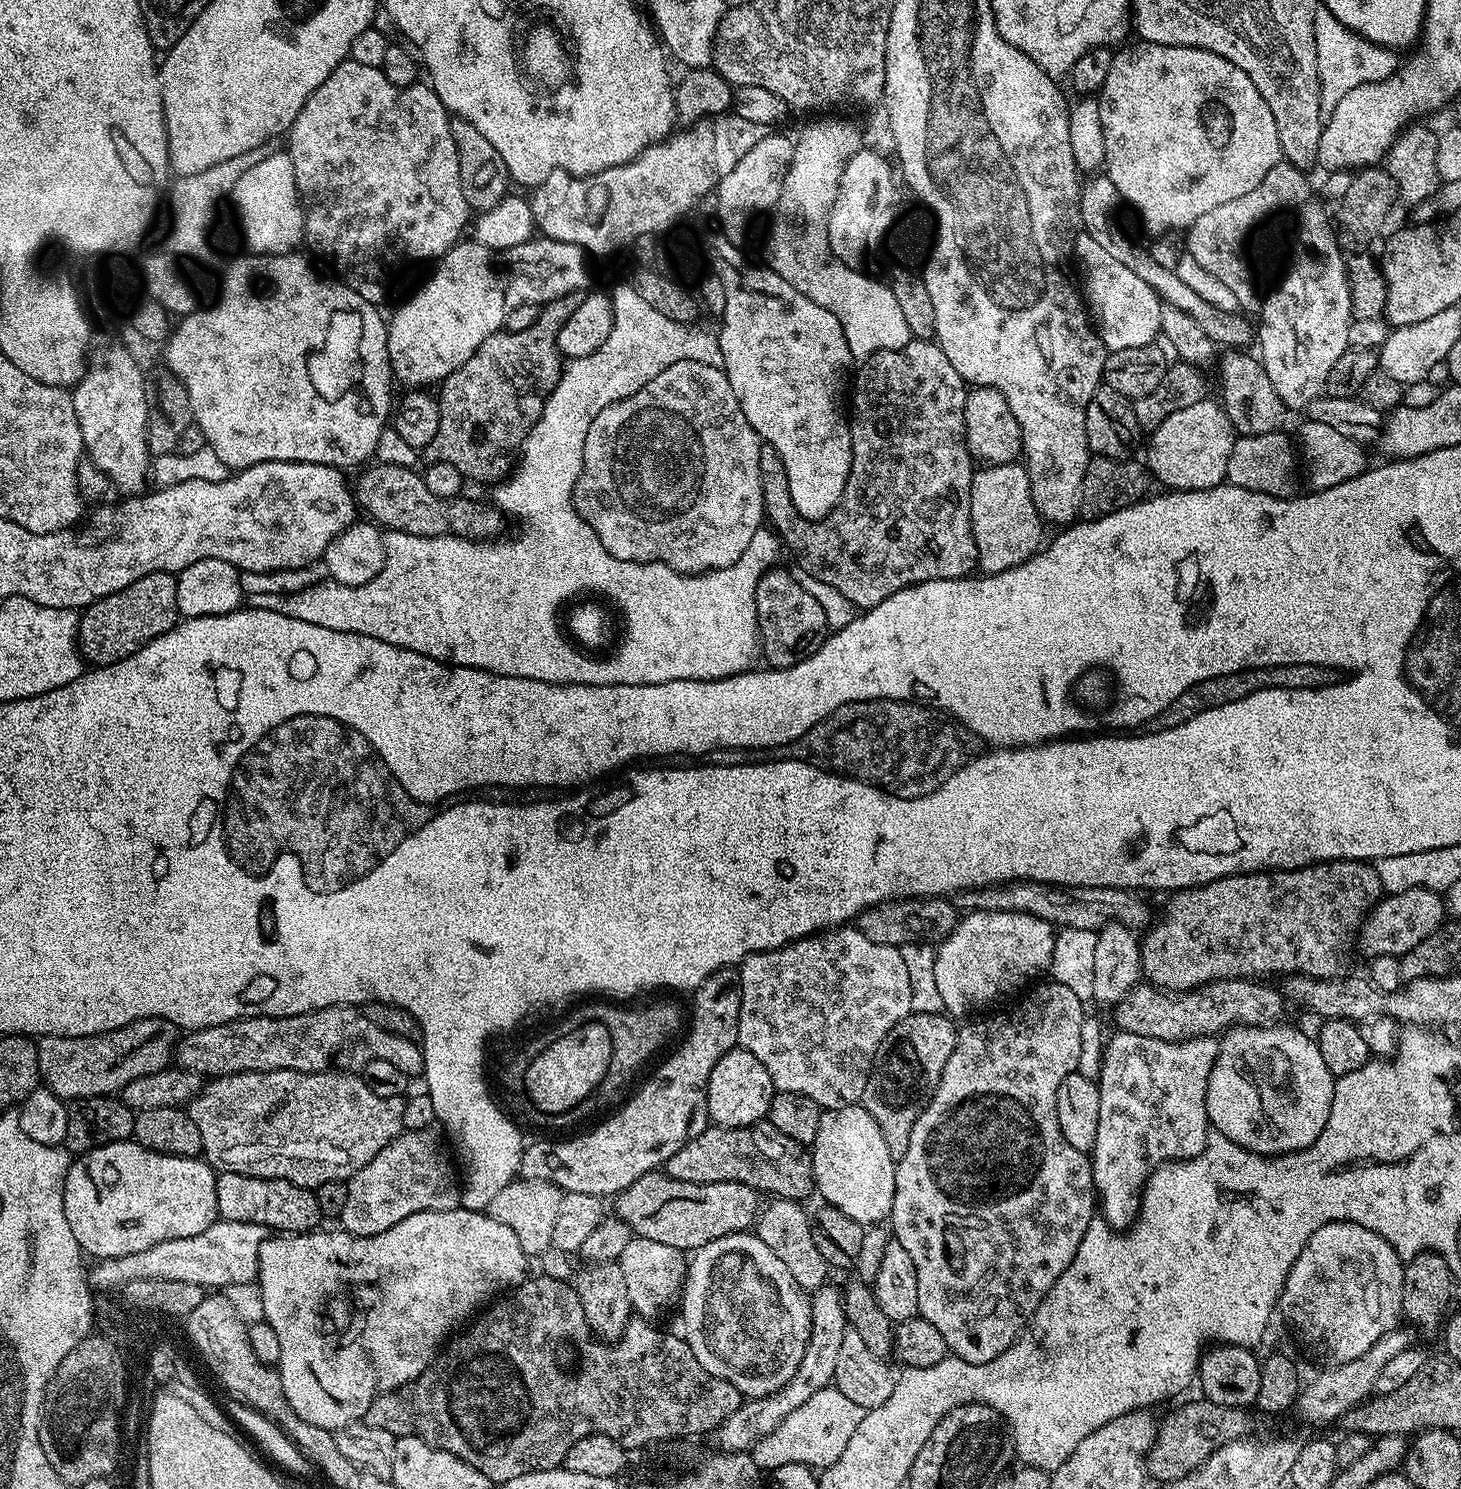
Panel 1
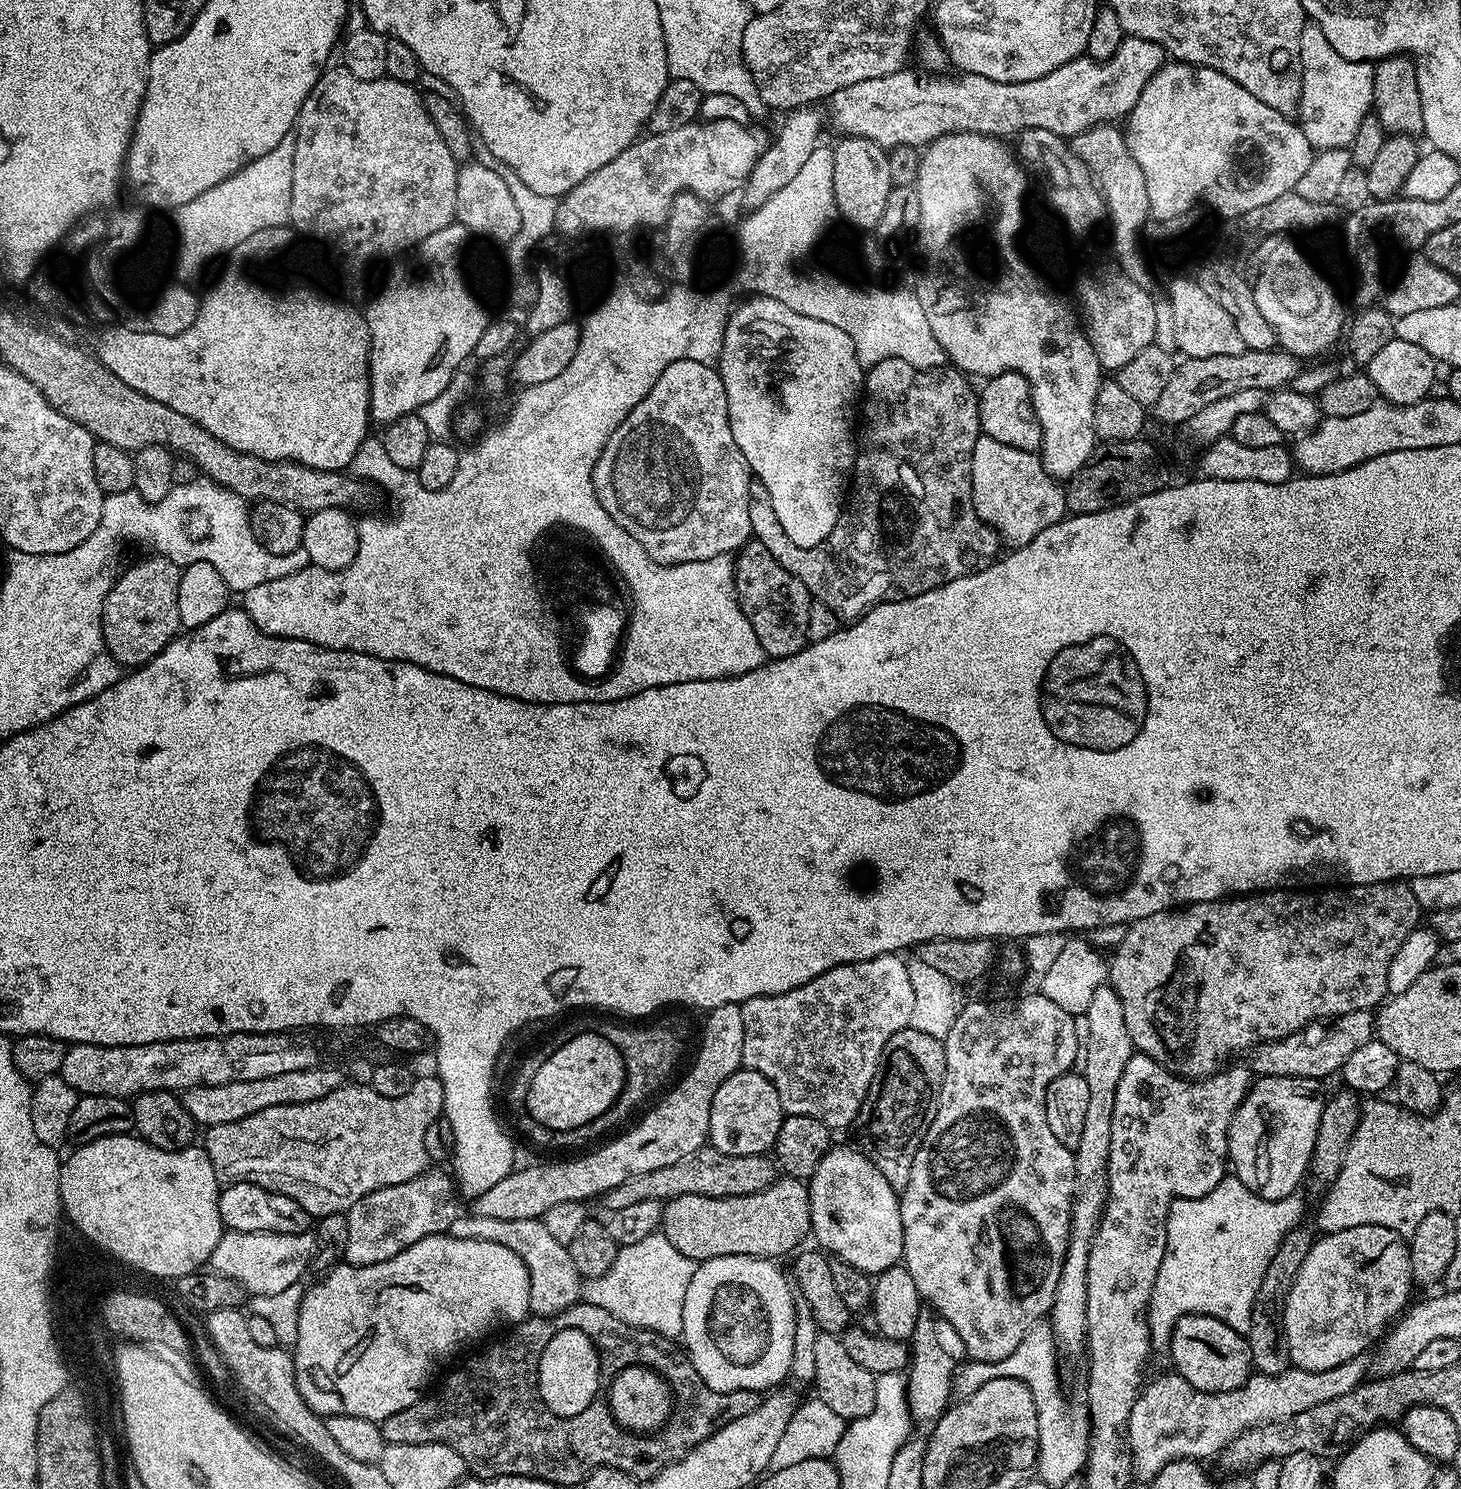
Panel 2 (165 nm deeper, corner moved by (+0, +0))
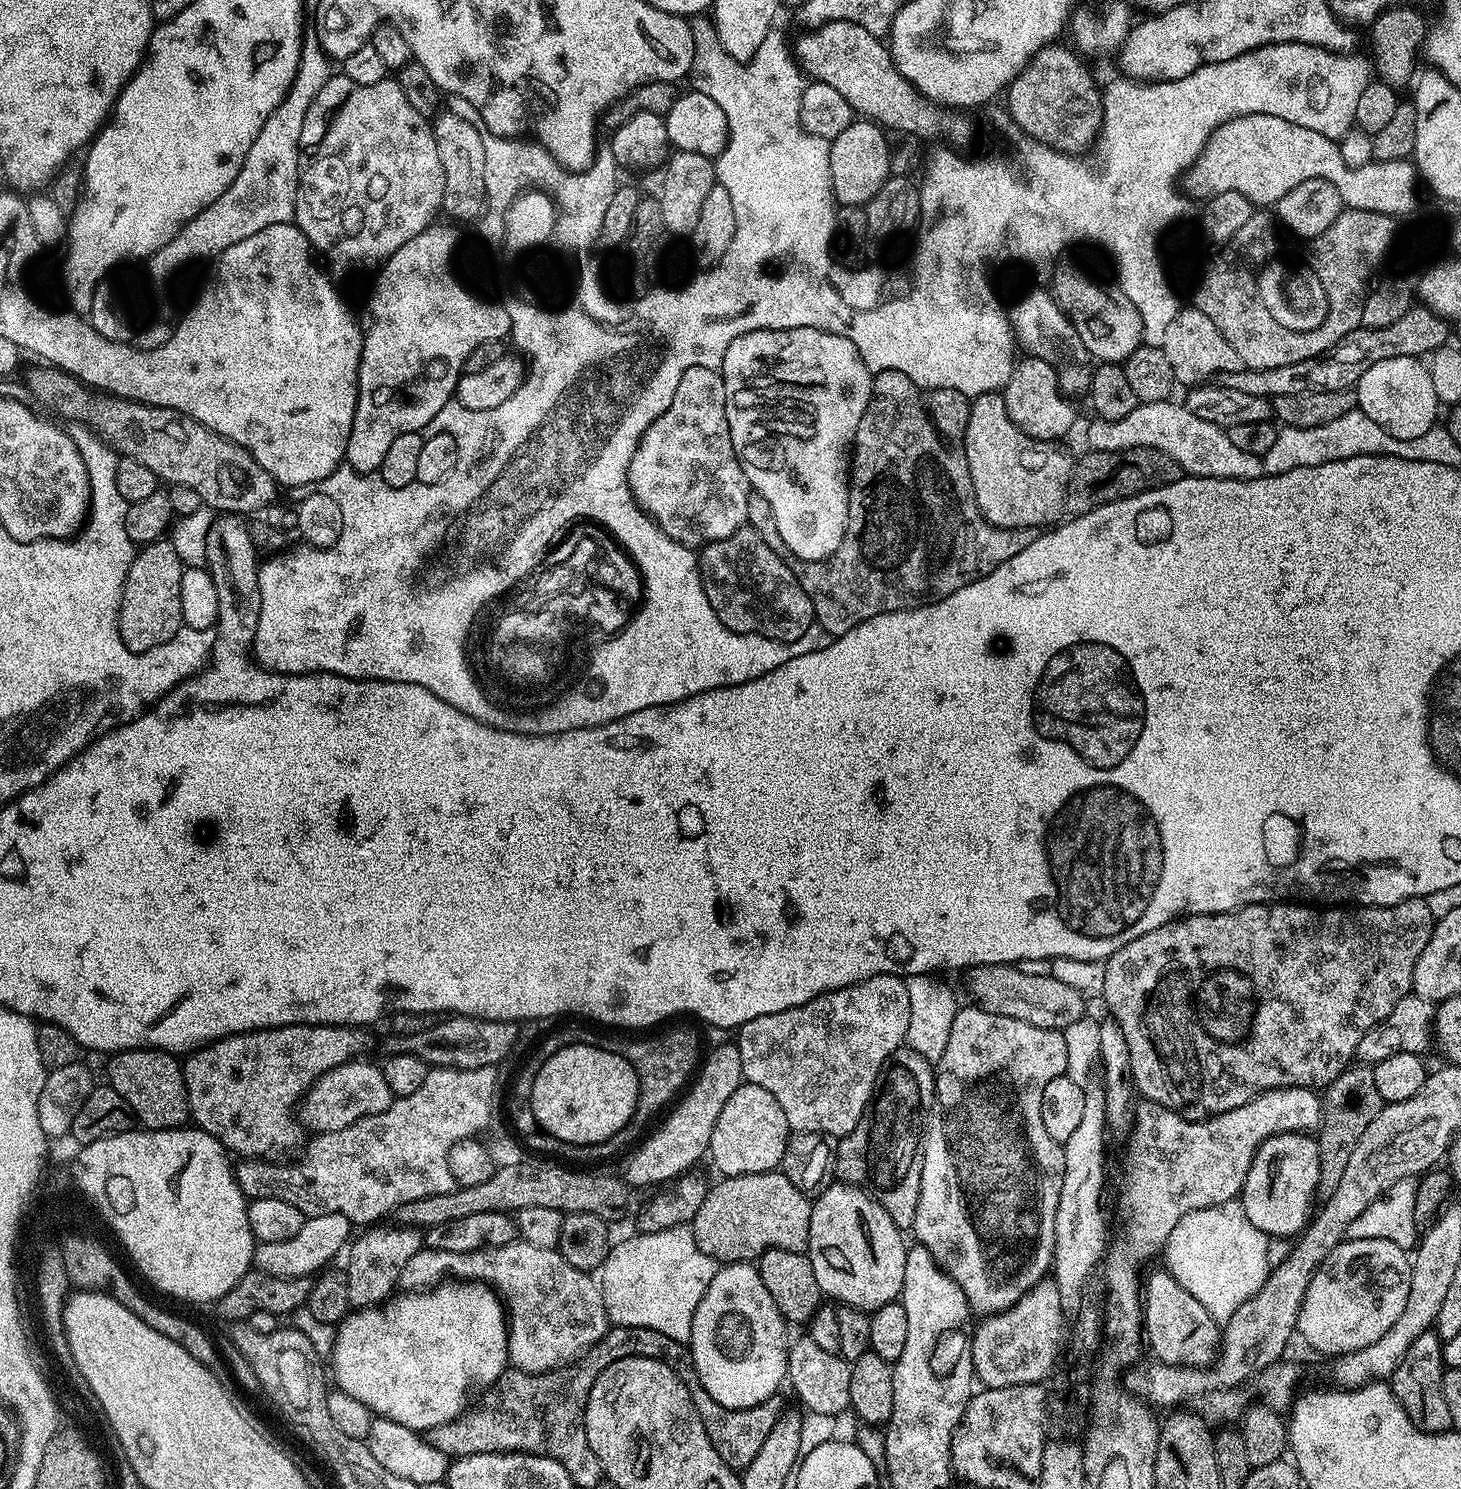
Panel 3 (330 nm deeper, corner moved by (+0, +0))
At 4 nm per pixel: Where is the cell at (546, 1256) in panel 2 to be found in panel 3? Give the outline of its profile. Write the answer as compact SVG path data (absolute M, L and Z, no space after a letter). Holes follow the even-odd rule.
M519 1238L506 1246L479 1248L476 1252L447 1252L421 1247L414 1258L410 1258L406 1266L402 1266L399 1287L405 1292L419 1292L437 1287L445 1278L455 1278L460 1282L479 1282L495 1290L506 1309L508 1358L511 1367L521 1372L548 1373L573 1364L584 1352L595 1347L610 1329L599 1283L589 1273L570 1266L570 1262L566 1262L564 1255L556 1248L530 1246L530 1242Z

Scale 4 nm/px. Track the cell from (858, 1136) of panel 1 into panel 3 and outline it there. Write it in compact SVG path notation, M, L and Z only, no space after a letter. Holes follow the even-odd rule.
M843 1182L829 1184L812 1200L810 1238L806 1249L810 1266L814 1266L814 1276L818 1280L821 1293L837 1305L860 1308L869 1314L893 1303L900 1295L902 1278L906 1274L908 1248L906 1243L904 1244L904 1236L905 1233L892 1221L890 1214L882 1210L882 1206L873 1198L871 1192Z

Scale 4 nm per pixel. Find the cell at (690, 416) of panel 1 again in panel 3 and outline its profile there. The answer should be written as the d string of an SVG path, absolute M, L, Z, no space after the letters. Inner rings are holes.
M694 366L682 374L678 390L674 390L674 402L642 434L634 450L634 458L628 467L628 483L632 499L648 513L648 517L674 542L699 550L705 544L730 538L748 523L746 502L750 485L730 438L730 426L726 422L726 386L724 378L715 368Z

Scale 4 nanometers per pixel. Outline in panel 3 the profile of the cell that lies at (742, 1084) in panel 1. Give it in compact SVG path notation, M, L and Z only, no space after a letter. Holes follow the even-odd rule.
M745 1082L730 1094L726 1106L722 1106L722 1114L718 1114L718 1122L714 1122L708 1147L710 1160L716 1163L721 1177L770 1172L780 1168L789 1135L786 1114L782 1114L778 1098L770 1090L762 1090L762 1086Z

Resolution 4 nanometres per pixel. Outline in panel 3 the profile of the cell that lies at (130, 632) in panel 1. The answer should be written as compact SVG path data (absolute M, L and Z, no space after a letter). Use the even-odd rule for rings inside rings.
M161 538L152 544L145 544L131 557L126 571L123 573L124 589L118 592L118 623L120 640L131 652L149 652L162 646L181 628L182 618L182 574L186 565L180 560L171 539Z

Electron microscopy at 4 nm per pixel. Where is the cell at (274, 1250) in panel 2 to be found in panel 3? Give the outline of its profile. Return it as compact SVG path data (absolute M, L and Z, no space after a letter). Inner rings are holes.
M337 1212L307 1217L302 1230L298 1230L298 1234L294 1234L294 1238L286 1238L286 1242L257 1243L254 1257L255 1267L266 1274L274 1274L278 1278L311 1277L321 1270L327 1269L333 1263L331 1260L340 1251L340 1255L345 1251L353 1232L354 1225Z

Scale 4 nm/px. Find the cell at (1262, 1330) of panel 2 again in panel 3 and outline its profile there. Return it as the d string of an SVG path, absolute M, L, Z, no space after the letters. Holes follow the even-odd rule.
M1350 1066L1334 1082L1323 1089L1322 1115L1318 1135L1315 1137L1318 1146L1318 1162L1320 1163L1319 1195L1326 1198L1338 1190L1338 1182L1342 1182L1342 1173L1346 1170L1346 1162L1350 1162L1350 1154L1354 1154L1354 1146L1358 1146L1358 1138L1366 1134L1366 1126L1378 1118L1385 1105L1382 1094L1378 1094L1378 1086L1374 1083L1374 1074L1368 1066Z

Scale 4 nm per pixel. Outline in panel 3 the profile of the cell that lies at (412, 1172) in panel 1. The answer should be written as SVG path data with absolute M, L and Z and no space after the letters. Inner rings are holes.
M372 1226L361 1231L364 1233L360 1237L357 1235L351 1241L346 1252L346 1257L348 1256L346 1273L349 1282L349 1302L351 1307L356 1310L376 1306L389 1299L397 1291L402 1266L406 1266L406 1262L410 1262L410 1258L414 1258L414 1254L422 1247L422 1232L419 1228L380 1227L384 1226Z

